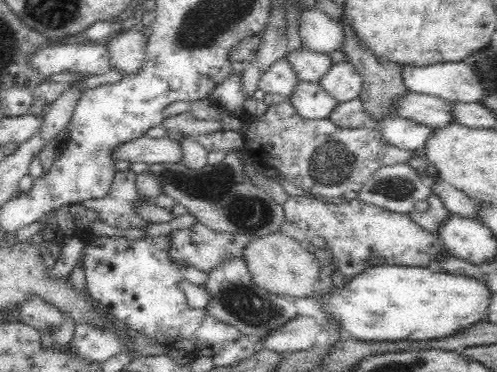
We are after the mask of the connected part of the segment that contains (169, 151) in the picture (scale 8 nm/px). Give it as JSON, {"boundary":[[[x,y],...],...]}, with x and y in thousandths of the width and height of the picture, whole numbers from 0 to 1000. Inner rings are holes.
{"boundary":[[[272,368],[223,406],[223,430],[268,438],[356,438],[364,433],[364,382],[338,371]]]}

